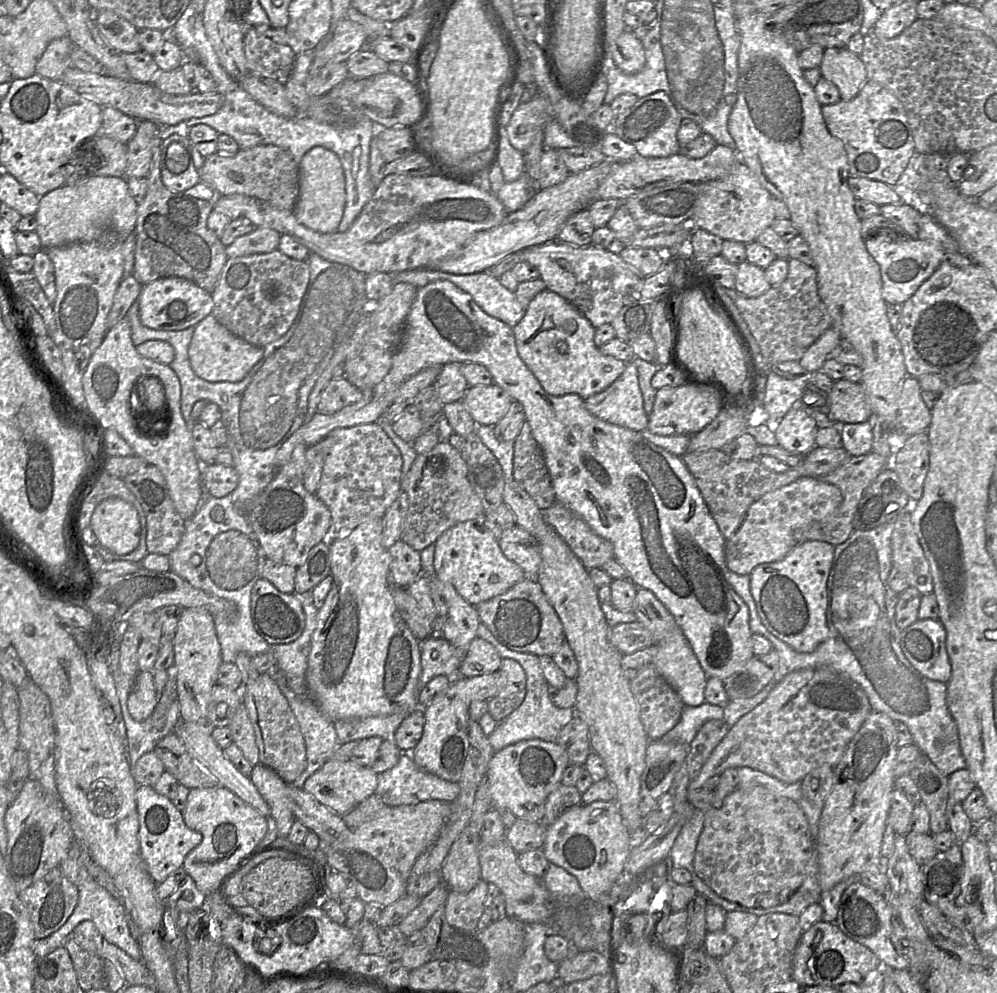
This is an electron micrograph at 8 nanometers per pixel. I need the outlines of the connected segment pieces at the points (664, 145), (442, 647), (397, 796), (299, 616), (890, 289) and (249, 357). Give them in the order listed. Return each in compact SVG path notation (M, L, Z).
M655 92L649 96L638 98L636 103L613 118L604 132L618 136L636 149L637 155L646 158L664 158L679 153L680 143L677 132L683 118L671 102L666 93Z
M434 634L420 642L421 673L418 679L420 691L436 676L448 676L451 680L458 675L464 651L456 648L439 634Z
M401 755L397 764L389 770L378 774L375 794L379 795L389 806L414 805L425 801L453 802L459 794L458 783L439 778L418 767L412 757Z
M258 579L251 591L250 616L256 631L270 644L287 644L296 640L305 628L305 615L297 594L280 592L266 579Z
M900 232L865 239L869 254L880 267L882 297L886 303L903 304L918 290L944 261L946 250L935 240L921 240L901 235Z
M213 315L206 316L194 329L188 355L194 373L209 382L240 382L263 358L264 347L250 344L221 325Z

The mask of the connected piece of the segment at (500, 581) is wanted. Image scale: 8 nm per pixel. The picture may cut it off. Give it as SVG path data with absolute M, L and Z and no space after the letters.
M482 519L457 523L443 532L435 542L435 575L452 584L457 593L473 606L505 593L527 576L502 553L498 540Z

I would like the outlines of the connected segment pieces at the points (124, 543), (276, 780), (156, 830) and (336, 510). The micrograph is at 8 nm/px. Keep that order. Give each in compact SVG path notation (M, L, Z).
M108 498L94 510L90 526L100 544L116 555L134 551L141 527L136 509L120 498Z
M262 764L253 767L249 778L270 807L270 817L276 821L278 837L286 837L296 820L288 806L288 784Z
M138 785L135 793L139 821L139 843L142 858L156 884L183 866L187 854L202 841L202 834L189 828L180 811L170 799L158 794L152 786Z
M379 422L334 430L318 442L316 448L320 450L323 466L315 495L330 511L332 522L332 533L327 541L350 532L360 524L383 517L388 507L401 494L401 453L379 426Z

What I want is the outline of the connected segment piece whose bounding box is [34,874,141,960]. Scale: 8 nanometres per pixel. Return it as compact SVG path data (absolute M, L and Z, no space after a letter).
M89 874L87 881L79 887L78 903L65 924L47 938L35 940L34 953L37 957L45 957L59 947L63 947L67 936L83 921L91 921L97 927L103 939L127 953L135 960L141 959L140 947L132 937L127 921L127 911L122 899L116 899L109 891L99 885Z

